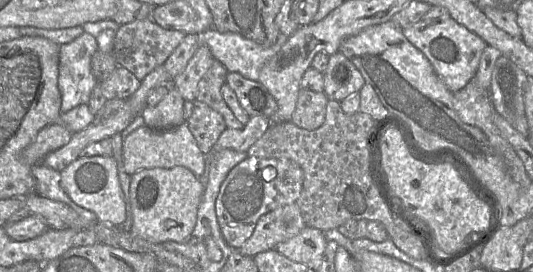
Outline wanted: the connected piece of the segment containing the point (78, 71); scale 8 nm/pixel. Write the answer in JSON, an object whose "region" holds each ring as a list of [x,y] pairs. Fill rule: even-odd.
{"region":[[[85,31],[72,42],[60,45],[58,87],[61,113],[88,104],[98,83],[91,69],[92,56],[98,50],[96,38]]]}

